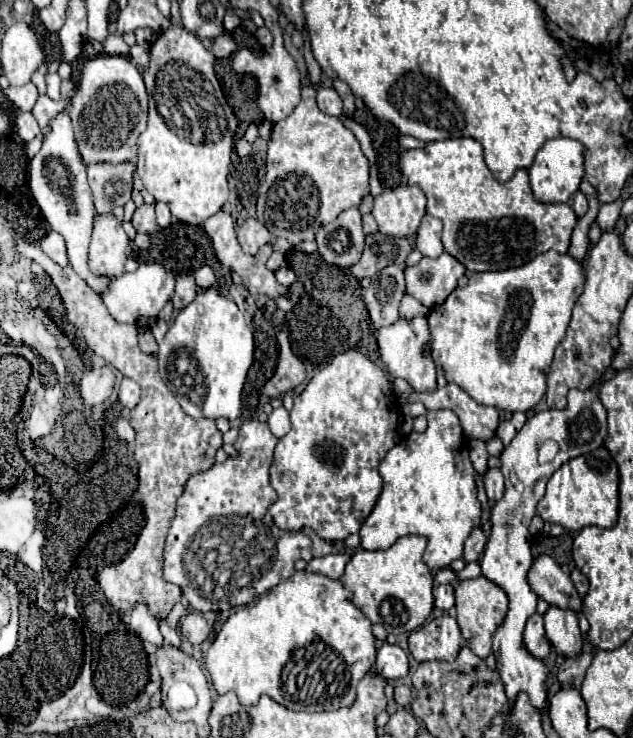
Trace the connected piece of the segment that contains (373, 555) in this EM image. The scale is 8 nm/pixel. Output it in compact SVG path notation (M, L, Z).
M407 535L385 551L359 549L347 561L341 583L353 593L353 603L371 623L381 623L389 633L399 635L415 631L433 609L433 577L423 563L427 547L425 537Z

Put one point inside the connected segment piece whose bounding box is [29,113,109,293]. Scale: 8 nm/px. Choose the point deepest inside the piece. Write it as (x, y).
(58, 179)

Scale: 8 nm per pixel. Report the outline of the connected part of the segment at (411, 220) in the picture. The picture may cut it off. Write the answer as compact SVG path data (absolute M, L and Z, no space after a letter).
M399 185L383 189L383 193L373 201L373 217L383 235L409 239L421 225L425 203L425 193L419 187Z

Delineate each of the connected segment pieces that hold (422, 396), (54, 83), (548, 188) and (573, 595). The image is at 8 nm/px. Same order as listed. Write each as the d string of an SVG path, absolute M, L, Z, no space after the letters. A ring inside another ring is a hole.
M447 383L447 387L435 389L431 393L411 393L407 401L421 401L427 409L451 409L457 413L461 427L469 439L491 441L495 437L499 421L497 409L475 403L463 389L453 383Z
M45 65L41 67L41 73L43 73L43 75L45 75L45 79L47 79L47 95L49 95L51 99L59 101L59 97L61 97L61 93L59 93L59 85L61 85L61 77L59 77L57 73L49 73Z
M567 137L549 139L539 149L539 153L535 155L535 163L529 169L533 195L541 203L567 203L569 197L579 189L581 177L583 177L583 145Z
M549 555L535 559L529 571L529 585L541 599L555 607L575 613L583 611L583 597L577 593L569 575Z

